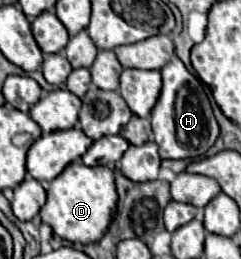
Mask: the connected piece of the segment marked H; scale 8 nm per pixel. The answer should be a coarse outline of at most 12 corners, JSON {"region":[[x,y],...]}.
{"region":[[177,56],[161,70],[151,126],[161,158],[203,156],[219,126]]}

